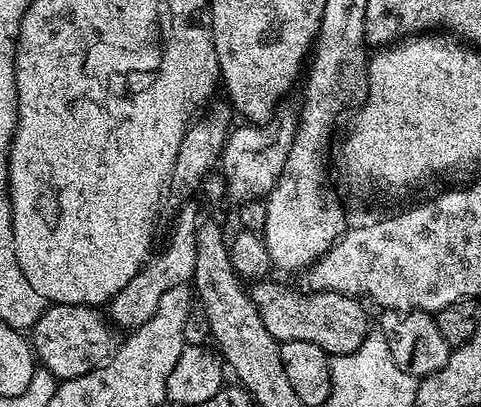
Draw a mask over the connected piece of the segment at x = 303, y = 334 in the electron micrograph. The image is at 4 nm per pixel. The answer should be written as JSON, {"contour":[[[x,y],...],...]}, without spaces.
{"contour":[[[264,278],[250,288],[251,300],[265,323],[266,330],[279,342],[314,342],[329,357],[345,356],[364,341],[370,328],[368,316],[357,297],[335,290],[299,292]]]}

